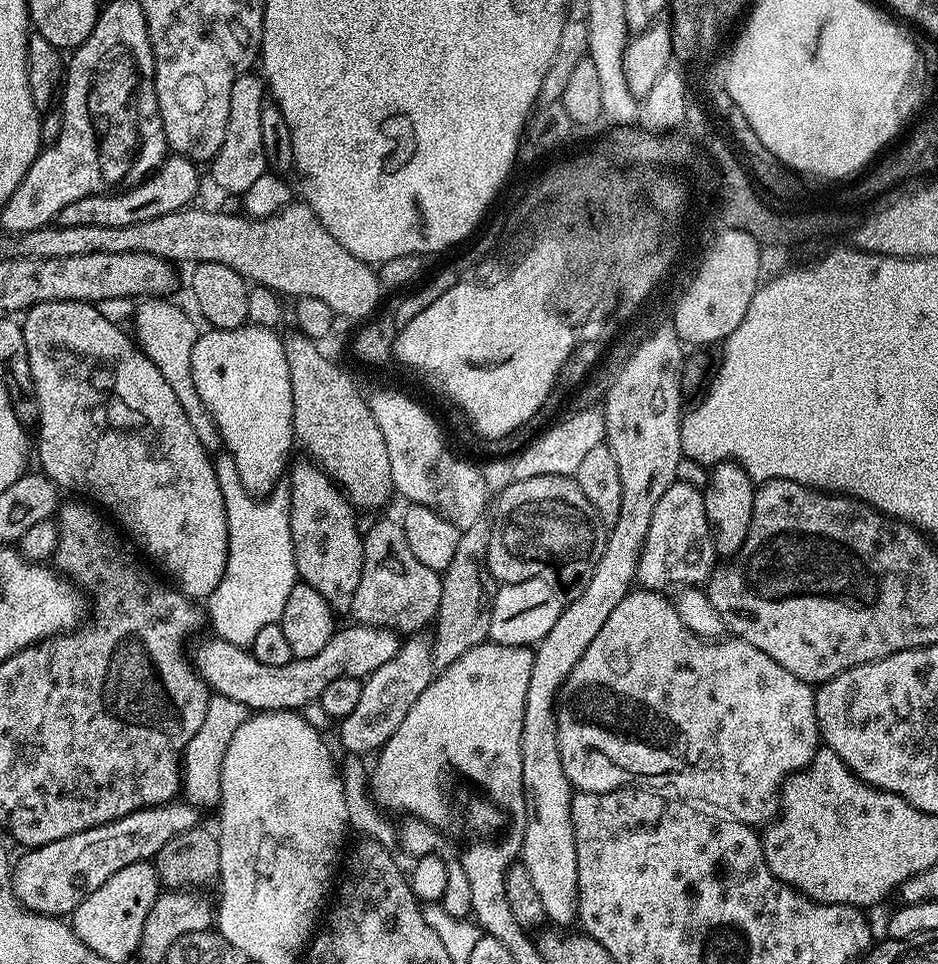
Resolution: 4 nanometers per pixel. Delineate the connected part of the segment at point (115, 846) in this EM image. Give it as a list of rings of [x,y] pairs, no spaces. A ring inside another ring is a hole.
[[[187,802],[159,804],[126,814],[109,824],[58,838],[58,842],[27,849],[23,853],[25,856],[10,868],[14,894],[20,897],[21,906],[29,912],[36,912],[39,916],[67,917],[86,897],[94,894],[94,890],[98,890],[106,878],[118,874],[122,866],[151,861],[158,850],[170,842],[170,838],[197,827],[201,823],[200,816],[201,809]],[[36,879],[48,880],[48,904],[39,904],[24,893],[24,887]]]

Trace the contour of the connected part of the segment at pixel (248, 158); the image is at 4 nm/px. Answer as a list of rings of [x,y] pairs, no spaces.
[[[245,74],[230,86],[230,118],[226,122],[226,138],[218,154],[210,161],[212,180],[224,192],[243,194],[268,168],[262,150],[262,102],[266,99],[266,84],[259,75]]]

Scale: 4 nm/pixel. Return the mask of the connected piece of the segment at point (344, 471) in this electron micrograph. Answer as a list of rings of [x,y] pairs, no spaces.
[[[296,330],[293,336],[285,335],[284,353],[286,366],[290,370],[290,386],[292,387],[292,430],[295,439],[308,452],[313,461],[323,468],[326,475],[331,476],[340,491],[347,496],[353,508],[380,508],[391,496],[394,496],[392,475],[390,474],[390,458],[386,454],[386,442],[382,442],[382,430],[378,430],[378,422],[374,422],[374,414],[370,410],[365,393],[356,389],[356,384],[336,364],[331,364],[320,353],[321,345],[317,341]]]

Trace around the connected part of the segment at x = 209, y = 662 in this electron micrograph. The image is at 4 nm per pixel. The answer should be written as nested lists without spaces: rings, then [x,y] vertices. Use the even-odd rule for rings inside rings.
[[[353,623],[352,628],[341,627],[332,633],[330,642],[312,658],[293,658],[286,666],[266,666],[254,658],[248,648],[239,648],[219,638],[204,640],[196,648],[194,667],[204,683],[217,696],[242,702],[249,710],[261,712],[290,712],[304,710],[307,704],[315,705],[322,690],[337,678],[358,678],[363,681],[378,666],[386,666],[402,643],[397,633],[389,628],[369,628],[366,624]]]

